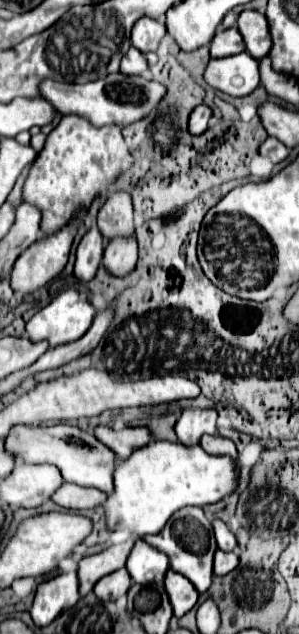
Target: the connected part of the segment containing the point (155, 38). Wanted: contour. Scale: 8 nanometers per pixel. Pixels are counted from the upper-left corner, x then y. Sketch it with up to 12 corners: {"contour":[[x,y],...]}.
{"contour":[[142,17],[132,29],[132,45],[142,53],[156,51],[164,23]]}

